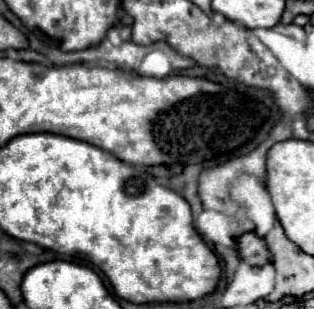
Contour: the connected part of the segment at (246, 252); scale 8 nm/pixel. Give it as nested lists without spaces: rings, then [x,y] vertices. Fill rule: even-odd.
[[[246,233],[238,239],[238,251],[244,263],[248,265],[266,265],[272,261],[272,255],[264,243],[262,237],[258,237],[256,233]]]

